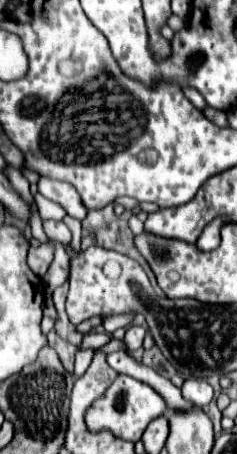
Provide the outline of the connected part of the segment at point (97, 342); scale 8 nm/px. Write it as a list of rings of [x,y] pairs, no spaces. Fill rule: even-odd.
[[[94,333],[94,335],[84,335],[84,343],[80,345],[80,349],[86,349],[86,347],[94,347],[94,349],[100,349],[104,345],[110,343],[110,337],[106,333]]]

